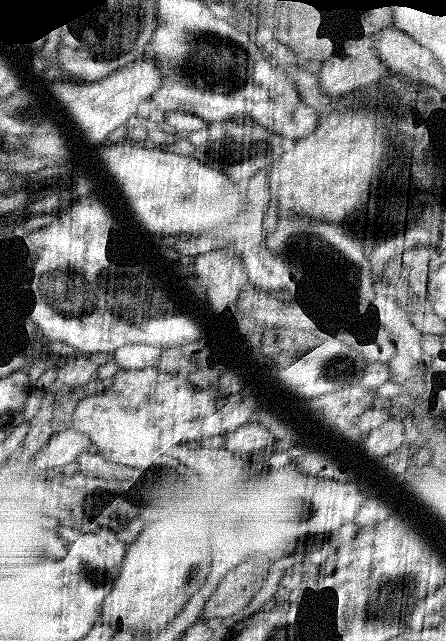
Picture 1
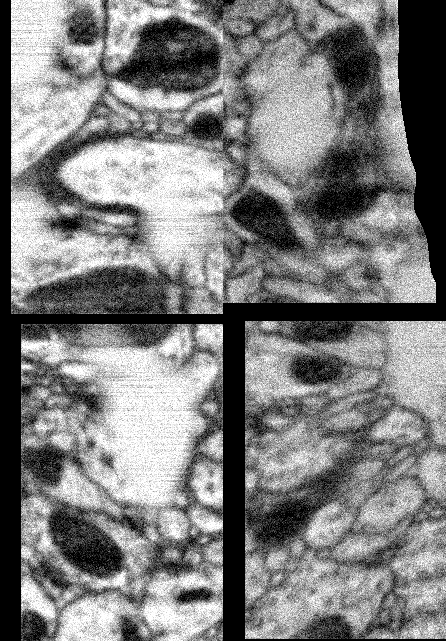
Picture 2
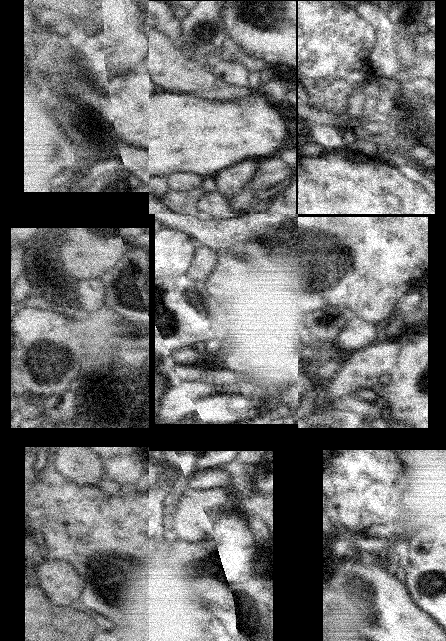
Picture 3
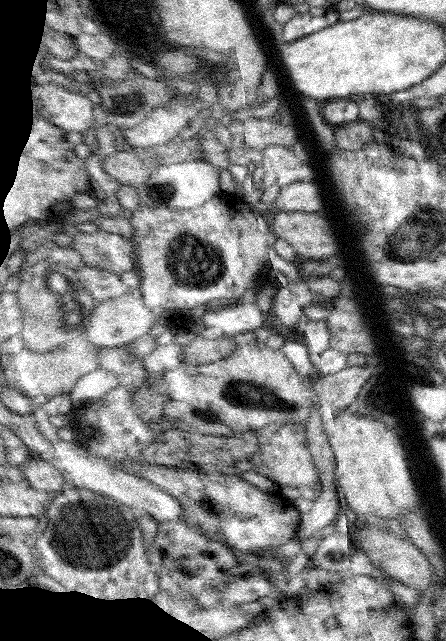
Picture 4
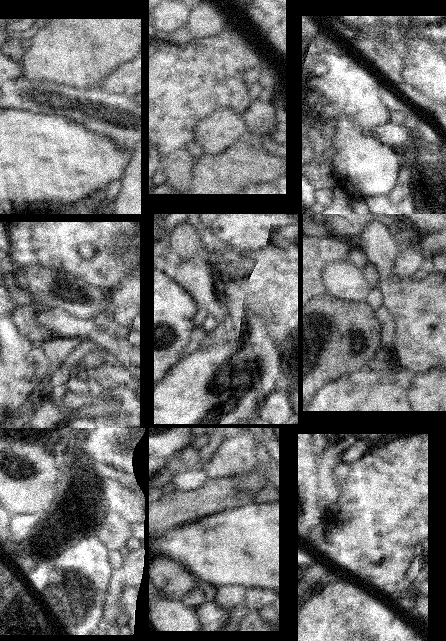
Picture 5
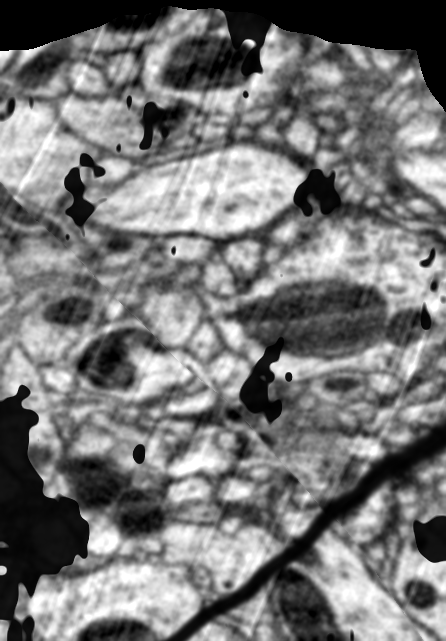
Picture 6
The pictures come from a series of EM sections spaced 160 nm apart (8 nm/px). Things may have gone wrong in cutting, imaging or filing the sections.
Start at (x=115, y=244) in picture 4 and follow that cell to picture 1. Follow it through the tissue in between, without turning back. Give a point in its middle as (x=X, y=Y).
(x=387, y=438)

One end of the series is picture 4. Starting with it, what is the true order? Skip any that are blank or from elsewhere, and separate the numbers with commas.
4, 1, 2, 6, 3, 5

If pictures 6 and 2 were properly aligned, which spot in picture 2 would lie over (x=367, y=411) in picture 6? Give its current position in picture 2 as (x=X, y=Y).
(x=83, y=394)

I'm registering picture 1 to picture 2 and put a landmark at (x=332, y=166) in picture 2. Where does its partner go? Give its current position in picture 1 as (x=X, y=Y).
(x=386, y=186)

